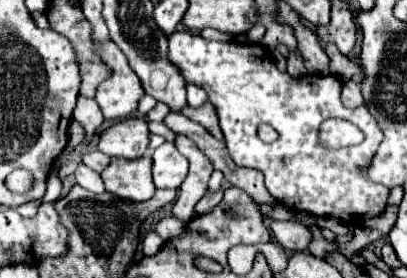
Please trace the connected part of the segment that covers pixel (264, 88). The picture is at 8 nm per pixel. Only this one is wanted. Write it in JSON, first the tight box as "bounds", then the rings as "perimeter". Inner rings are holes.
{"bounds":[168,31,390,223],"perimeter":[[[176,31],[168,37],[168,59],[174,65],[180,65],[184,69],[184,77],[188,77],[188,83],[196,83],[208,93],[208,101],[214,103],[220,127],[224,133],[224,143],[228,147],[228,153],[236,165],[242,167],[252,167],[264,173],[266,177],[266,189],[276,197],[284,207],[294,209],[294,211],[304,211],[314,217],[336,217],[342,219],[344,223],[354,223],[358,219],[368,221],[370,217],[378,217],[388,203],[390,189],[386,185],[378,185],[364,177],[360,171],[372,163],[372,157],[376,155],[378,145],[384,139],[382,129],[378,127],[378,121],[370,115],[366,105],[360,105],[356,109],[348,109],[340,101],[340,91],[342,91],[342,81],[334,75],[302,75],[302,77],[292,77],[288,73],[278,71],[274,57],[268,49],[264,49],[260,43],[246,43],[246,41],[208,41],[200,37],[194,31]],[[338,117],[354,123],[362,133],[364,141],[360,145],[344,147],[344,149],[326,149],[320,145],[318,131],[320,123]],[[260,123],[272,125],[280,137],[278,141],[266,145],[258,139],[256,127]]]}

